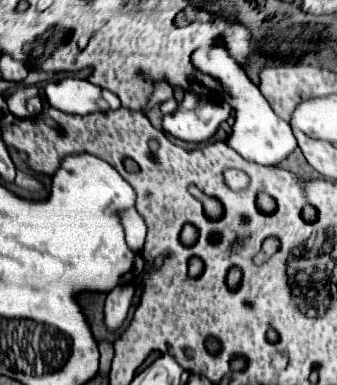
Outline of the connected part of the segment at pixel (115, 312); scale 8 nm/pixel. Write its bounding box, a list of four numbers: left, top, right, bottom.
[105,285,135,329]

